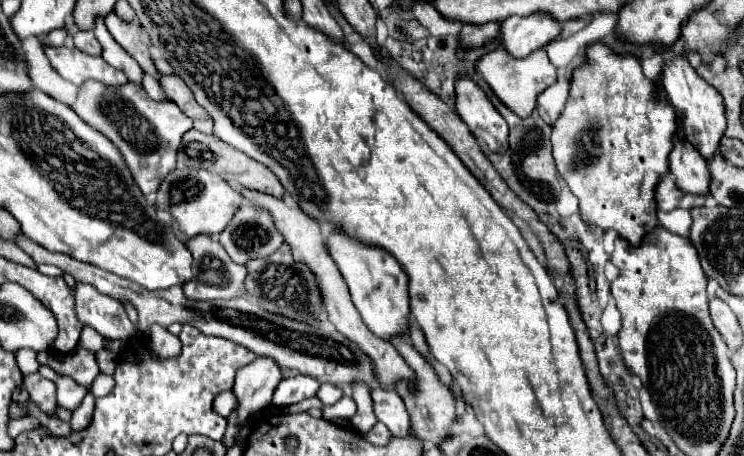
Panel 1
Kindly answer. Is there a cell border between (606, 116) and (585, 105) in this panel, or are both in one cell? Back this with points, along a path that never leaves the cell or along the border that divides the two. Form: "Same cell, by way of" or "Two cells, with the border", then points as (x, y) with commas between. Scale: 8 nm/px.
Same cell, by way of (596, 111)

